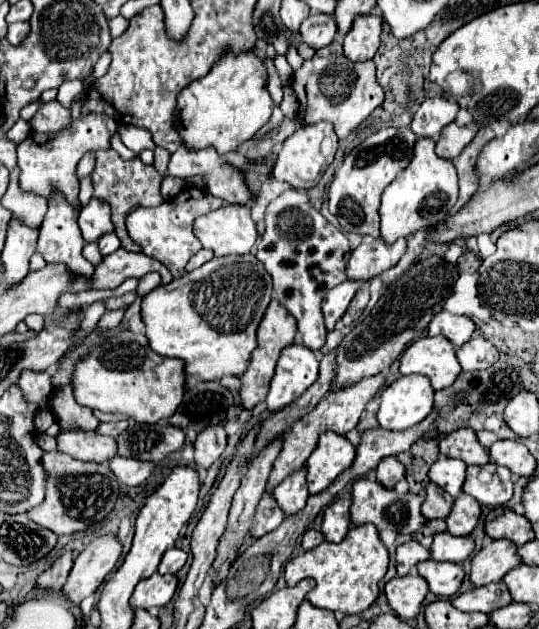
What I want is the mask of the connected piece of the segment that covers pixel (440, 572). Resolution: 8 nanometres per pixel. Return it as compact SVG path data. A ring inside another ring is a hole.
M426 560L426 562L420 562L416 568L418 568L418 574L426 578L430 592L434 592L440 598L456 596L464 580L464 568L460 564Z

